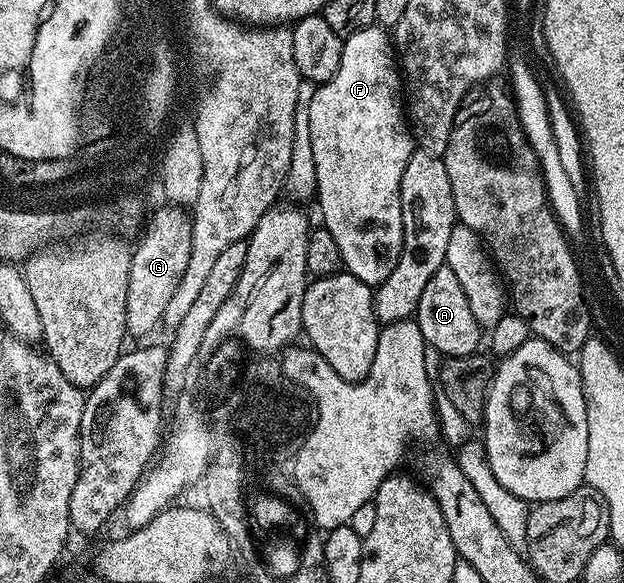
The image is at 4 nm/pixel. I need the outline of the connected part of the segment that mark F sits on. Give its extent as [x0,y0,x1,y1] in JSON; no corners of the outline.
[310,26,414,286]

